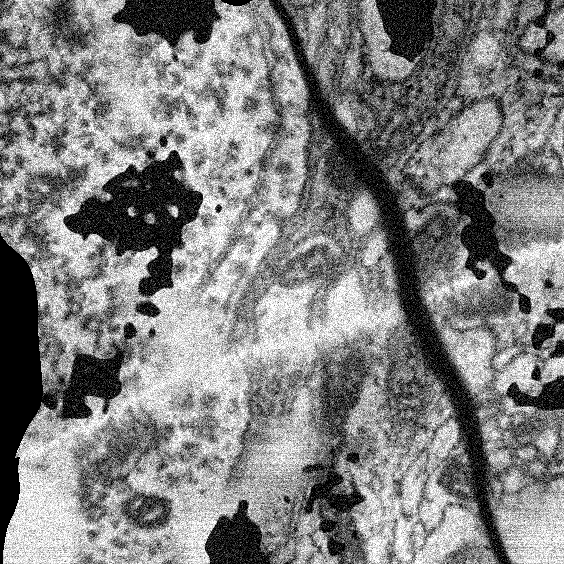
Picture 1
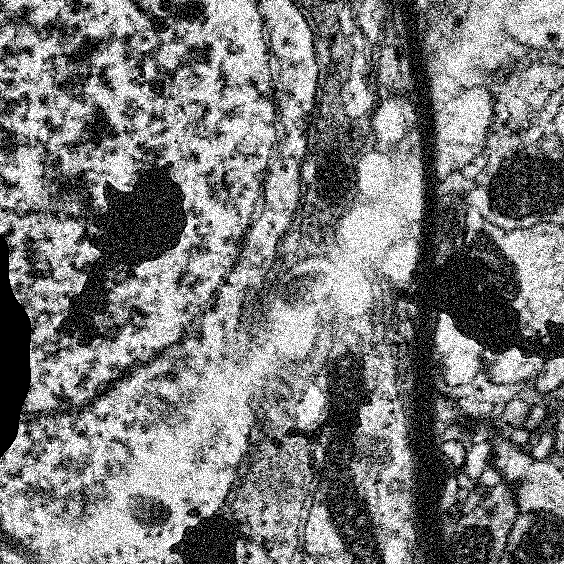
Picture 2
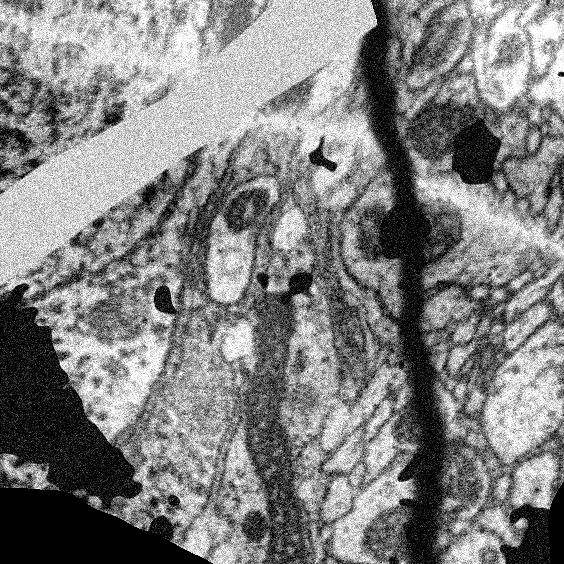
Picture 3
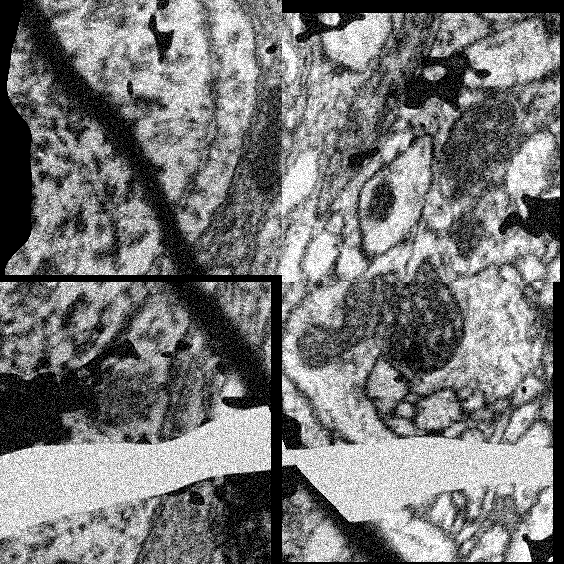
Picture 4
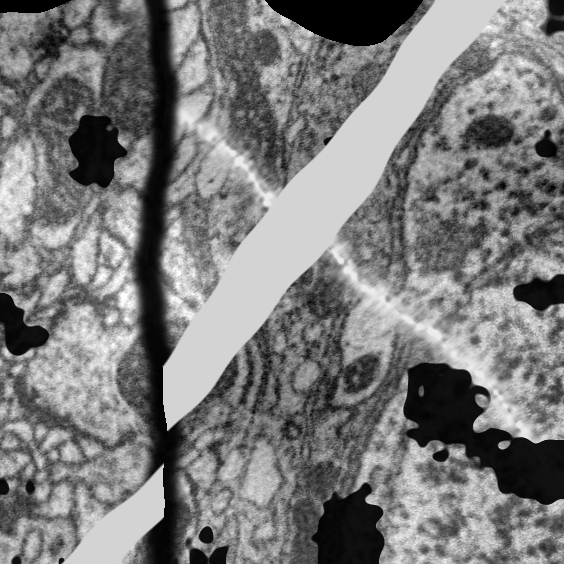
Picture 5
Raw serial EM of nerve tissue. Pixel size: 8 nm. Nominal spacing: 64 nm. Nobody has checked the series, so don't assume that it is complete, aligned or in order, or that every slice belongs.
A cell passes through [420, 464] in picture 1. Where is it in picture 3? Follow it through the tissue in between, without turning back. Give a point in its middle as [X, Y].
[341, 462]

